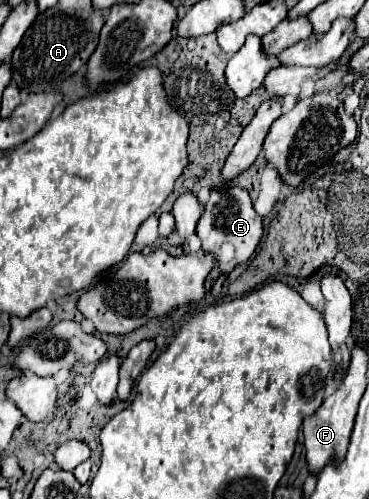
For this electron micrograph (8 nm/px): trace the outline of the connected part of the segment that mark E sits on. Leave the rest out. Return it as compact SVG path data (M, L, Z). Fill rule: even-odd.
M238 187L212 189L206 211L198 221L196 235L202 241L202 249L206 253L214 255L222 273L230 273L236 265L246 263L254 255L254 251L262 239L262 233L264 233L262 217L254 211L248 191L238 189Z

